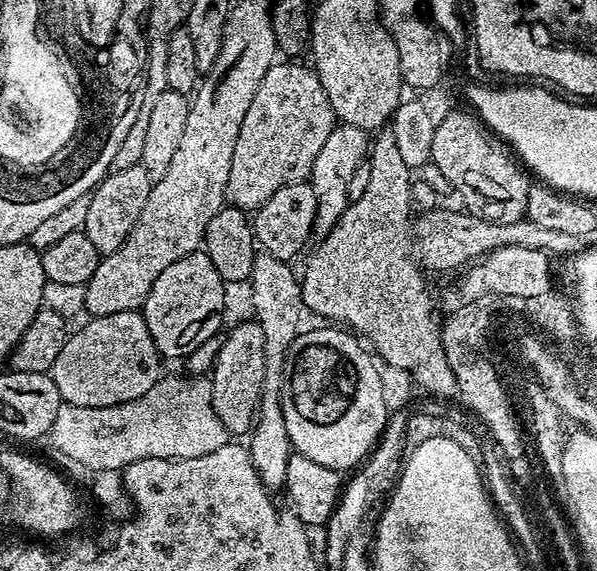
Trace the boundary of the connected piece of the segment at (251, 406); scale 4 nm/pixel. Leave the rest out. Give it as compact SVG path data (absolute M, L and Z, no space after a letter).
M249 318L245 324L236 324L220 341L220 349L210 373L214 412L233 437L251 433L256 423L256 411L264 394L266 378L266 341L259 320Z

